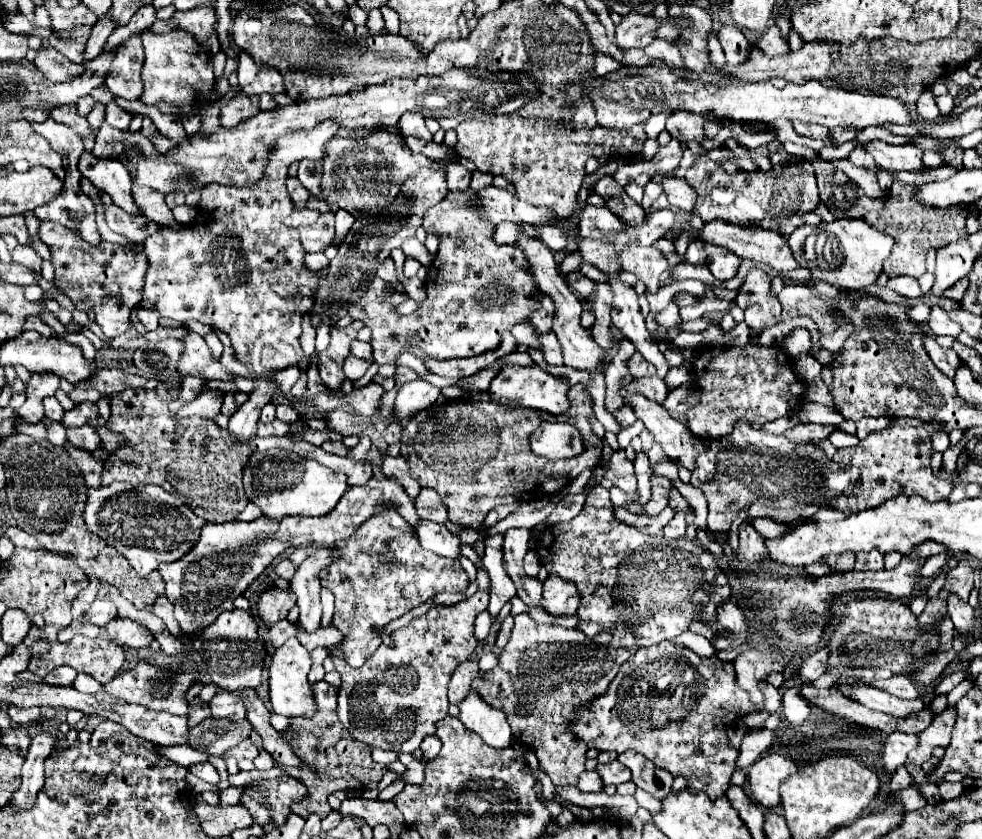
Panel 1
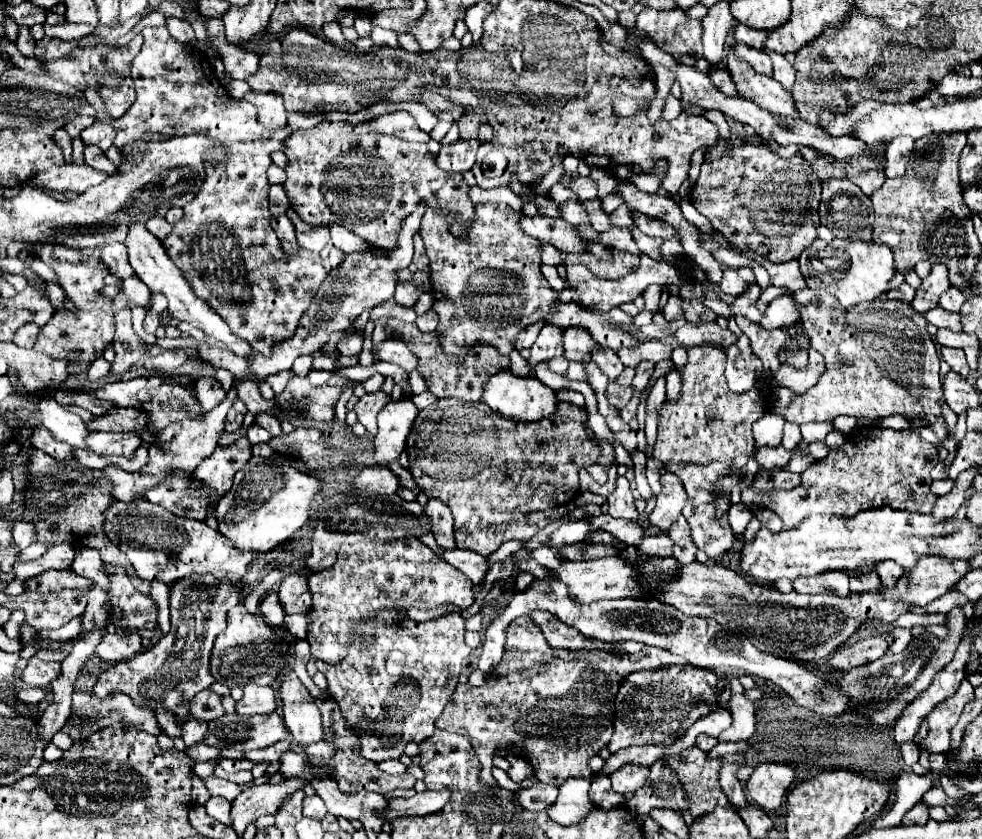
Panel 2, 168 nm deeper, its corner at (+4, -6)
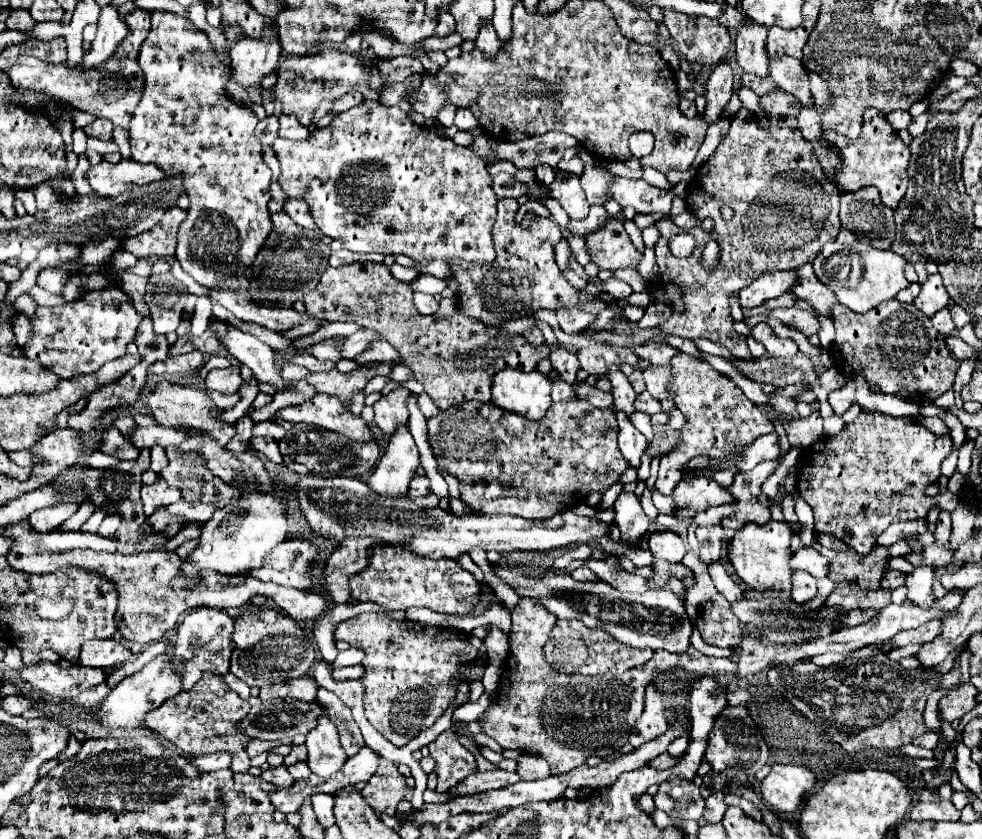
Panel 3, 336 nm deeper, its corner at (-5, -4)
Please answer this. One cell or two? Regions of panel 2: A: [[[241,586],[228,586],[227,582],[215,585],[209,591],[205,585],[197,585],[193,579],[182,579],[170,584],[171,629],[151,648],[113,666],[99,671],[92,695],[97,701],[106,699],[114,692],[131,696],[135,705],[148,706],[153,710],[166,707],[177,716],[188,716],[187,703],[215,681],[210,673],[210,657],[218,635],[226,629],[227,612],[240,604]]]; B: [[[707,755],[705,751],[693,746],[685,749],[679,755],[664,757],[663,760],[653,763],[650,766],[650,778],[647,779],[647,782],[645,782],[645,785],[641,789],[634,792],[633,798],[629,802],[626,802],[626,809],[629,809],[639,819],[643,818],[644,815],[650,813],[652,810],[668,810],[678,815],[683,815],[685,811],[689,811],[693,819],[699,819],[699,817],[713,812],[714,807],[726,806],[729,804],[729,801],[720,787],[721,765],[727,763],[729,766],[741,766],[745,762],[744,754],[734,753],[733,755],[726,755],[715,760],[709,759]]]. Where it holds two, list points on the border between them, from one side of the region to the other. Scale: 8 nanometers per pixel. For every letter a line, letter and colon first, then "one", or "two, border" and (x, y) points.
A: one
B: two, border (662, 760), (677, 775), (678, 781), (689, 799), (689, 810)

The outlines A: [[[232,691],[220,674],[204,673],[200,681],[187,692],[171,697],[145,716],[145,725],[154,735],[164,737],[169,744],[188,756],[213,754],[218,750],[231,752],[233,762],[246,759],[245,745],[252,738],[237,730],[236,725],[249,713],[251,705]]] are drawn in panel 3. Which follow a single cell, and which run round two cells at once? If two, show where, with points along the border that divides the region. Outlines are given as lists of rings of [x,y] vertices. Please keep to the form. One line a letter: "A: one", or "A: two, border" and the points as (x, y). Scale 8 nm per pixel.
A: one

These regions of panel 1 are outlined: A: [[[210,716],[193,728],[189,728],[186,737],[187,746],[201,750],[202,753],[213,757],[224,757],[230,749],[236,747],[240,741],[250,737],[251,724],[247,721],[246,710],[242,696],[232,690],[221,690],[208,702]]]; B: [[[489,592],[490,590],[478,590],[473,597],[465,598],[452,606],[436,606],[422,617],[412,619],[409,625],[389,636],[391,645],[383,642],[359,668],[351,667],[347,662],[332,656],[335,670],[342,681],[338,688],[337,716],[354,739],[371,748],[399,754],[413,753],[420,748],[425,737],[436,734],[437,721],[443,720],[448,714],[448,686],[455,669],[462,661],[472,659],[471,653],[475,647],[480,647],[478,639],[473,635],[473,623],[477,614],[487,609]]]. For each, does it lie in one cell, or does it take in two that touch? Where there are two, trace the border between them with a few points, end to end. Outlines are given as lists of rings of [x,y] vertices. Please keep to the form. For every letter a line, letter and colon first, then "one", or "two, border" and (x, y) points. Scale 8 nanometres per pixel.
A: two, border (209, 716), (215, 719), (233, 721), (245, 718)
B: one

